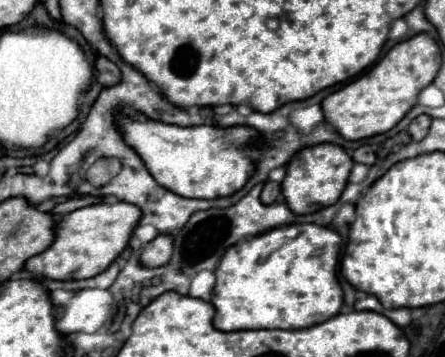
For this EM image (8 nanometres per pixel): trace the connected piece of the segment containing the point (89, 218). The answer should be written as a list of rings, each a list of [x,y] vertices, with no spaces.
[[[127,201],[97,203],[91,207],[77,209],[69,215],[63,215],[57,225],[57,235],[53,245],[25,263],[25,269],[35,277],[47,279],[91,279],[103,273],[129,245],[133,229],[137,227],[143,211]]]

